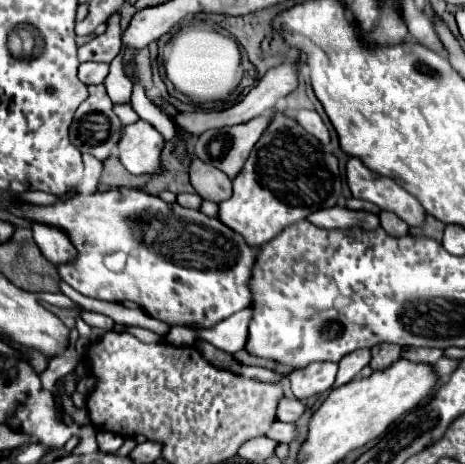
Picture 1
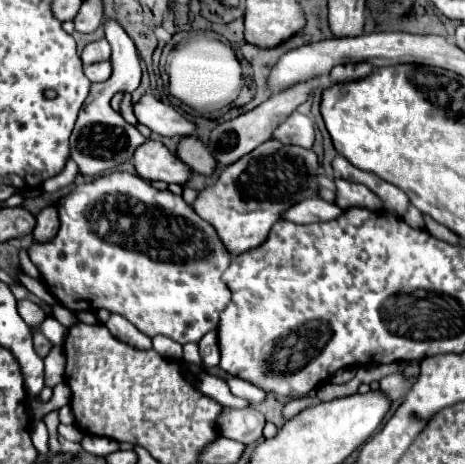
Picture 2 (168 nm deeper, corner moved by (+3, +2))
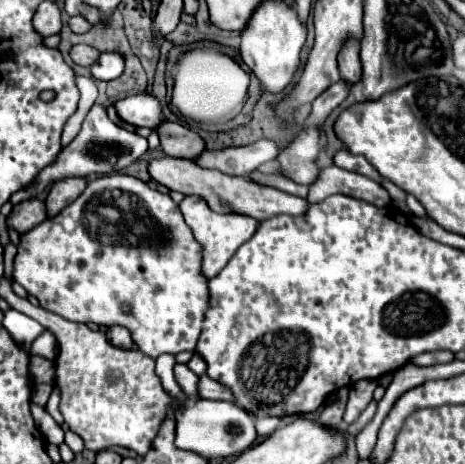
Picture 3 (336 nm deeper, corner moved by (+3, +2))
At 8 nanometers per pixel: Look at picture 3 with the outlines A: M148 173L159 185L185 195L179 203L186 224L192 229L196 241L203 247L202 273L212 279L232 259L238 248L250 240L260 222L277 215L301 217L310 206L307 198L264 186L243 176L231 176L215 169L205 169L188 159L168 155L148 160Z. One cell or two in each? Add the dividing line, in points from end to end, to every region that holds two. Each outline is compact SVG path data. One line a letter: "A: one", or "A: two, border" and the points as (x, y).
A: two, border (185, 196), (199, 195), (217, 212), (244, 212), (247, 215), (253, 216), (259, 222)

